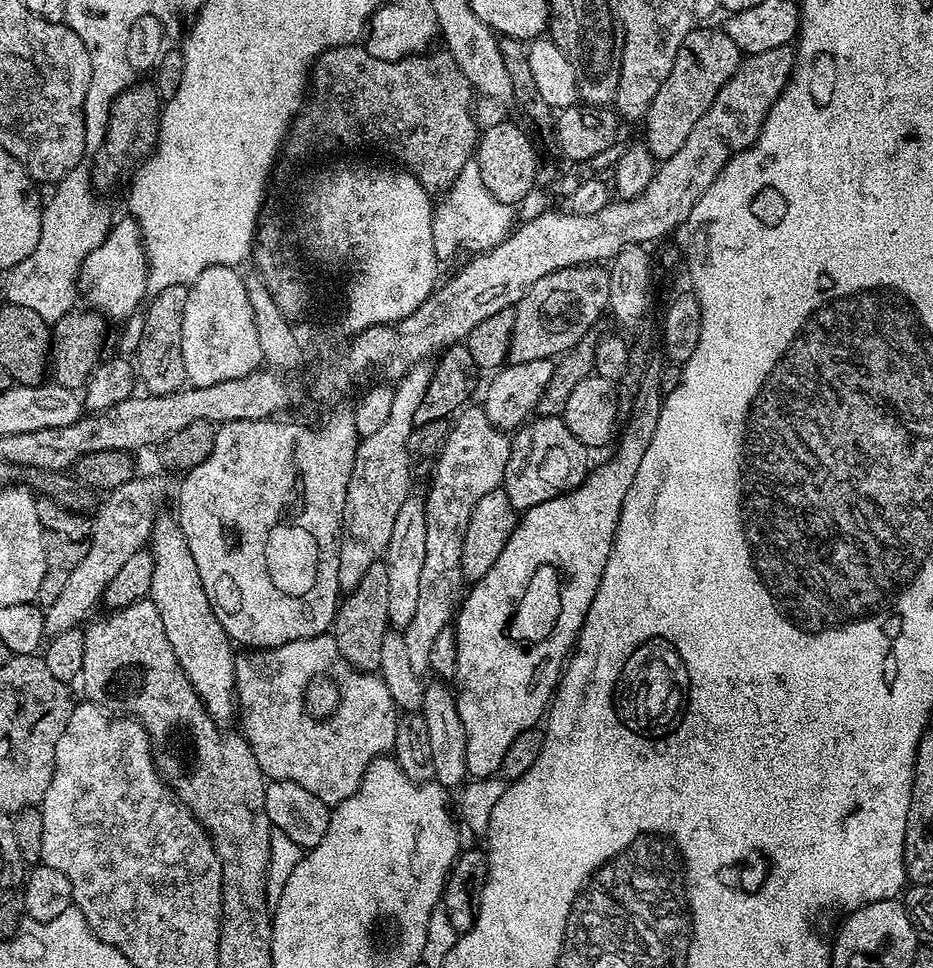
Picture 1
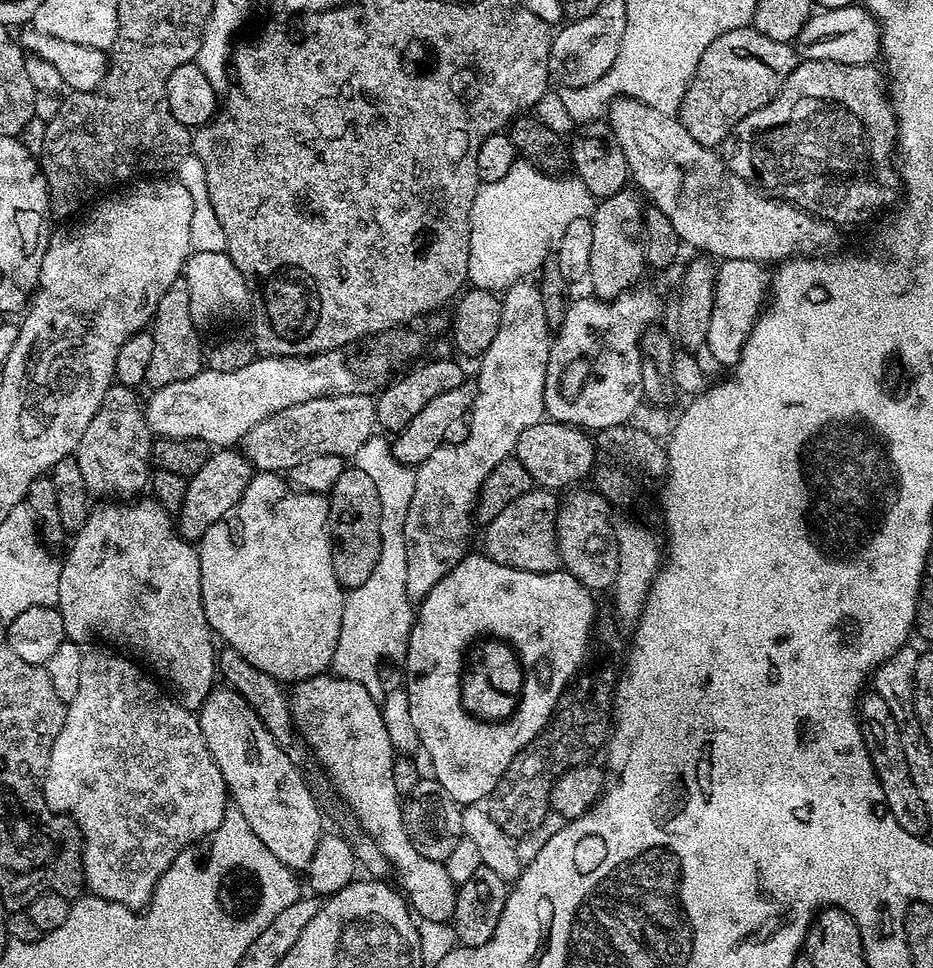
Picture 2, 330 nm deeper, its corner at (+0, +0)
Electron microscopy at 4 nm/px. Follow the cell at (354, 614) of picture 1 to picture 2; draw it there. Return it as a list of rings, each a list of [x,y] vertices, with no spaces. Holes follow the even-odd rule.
[[[346,466],[338,474],[338,482],[330,490],[328,501],[328,531],[332,538],[334,574],[341,588],[351,590],[362,586],[380,557],[380,515],[382,506],[378,498],[378,486],[374,486],[370,474],[355,466]]]

